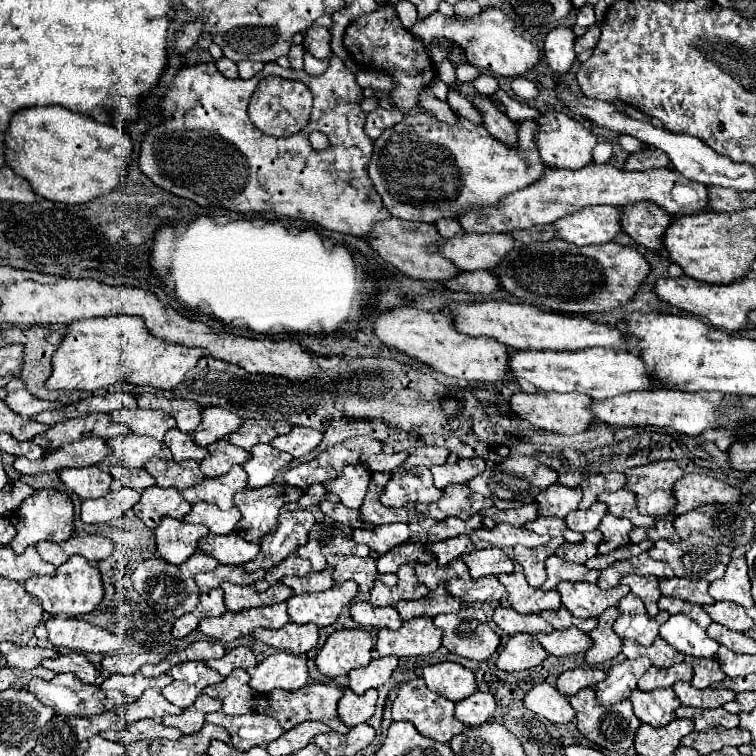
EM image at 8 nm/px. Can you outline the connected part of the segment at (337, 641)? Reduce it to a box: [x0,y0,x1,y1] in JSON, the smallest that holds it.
[316,628,374,676]

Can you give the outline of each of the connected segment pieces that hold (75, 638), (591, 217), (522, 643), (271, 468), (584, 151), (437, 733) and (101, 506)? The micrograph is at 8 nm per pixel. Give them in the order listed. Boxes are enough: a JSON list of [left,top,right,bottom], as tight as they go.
[[46,618,122,654],[552,206,622,246],[496,634,546,672],[244,444,292,488],[534,112,596,170],[392,684,466,742],[80,488,140,524]]

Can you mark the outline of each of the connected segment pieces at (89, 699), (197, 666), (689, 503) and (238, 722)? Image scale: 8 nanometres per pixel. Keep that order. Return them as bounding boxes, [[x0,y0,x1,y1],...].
[[28,674,136,718],[162,662,222,708],[674,474,740,516],[206,712,284,750]]

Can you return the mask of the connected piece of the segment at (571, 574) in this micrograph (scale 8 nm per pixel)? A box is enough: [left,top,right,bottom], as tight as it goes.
[542,556,598,590]

